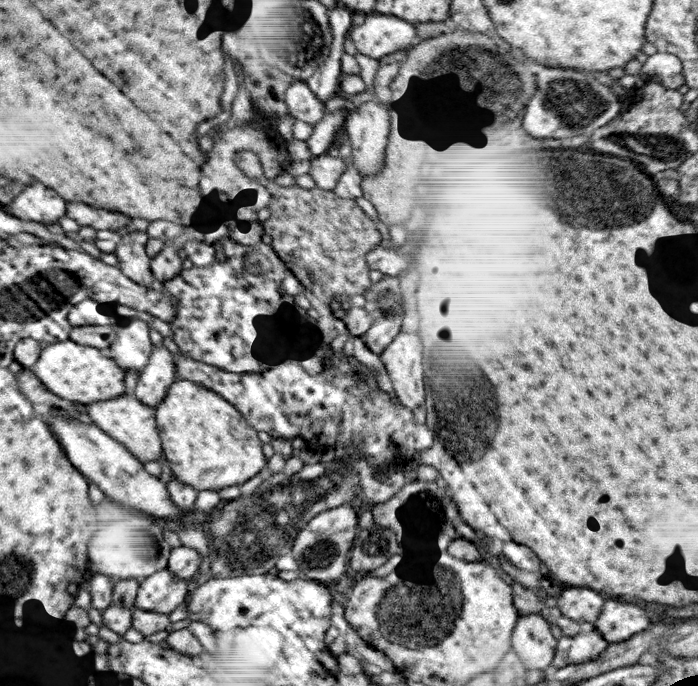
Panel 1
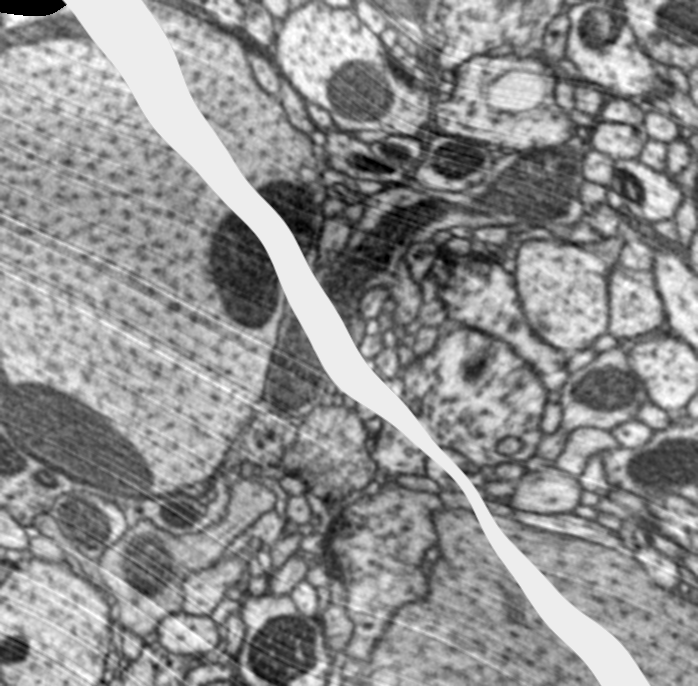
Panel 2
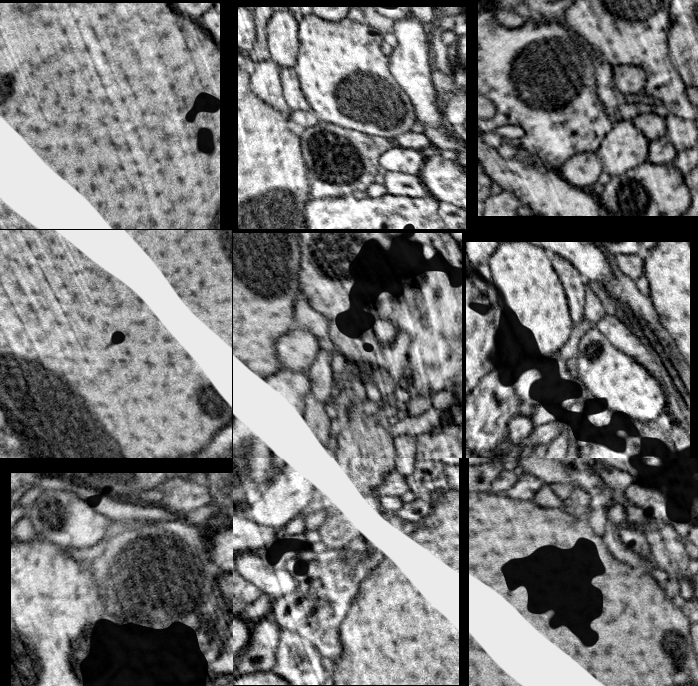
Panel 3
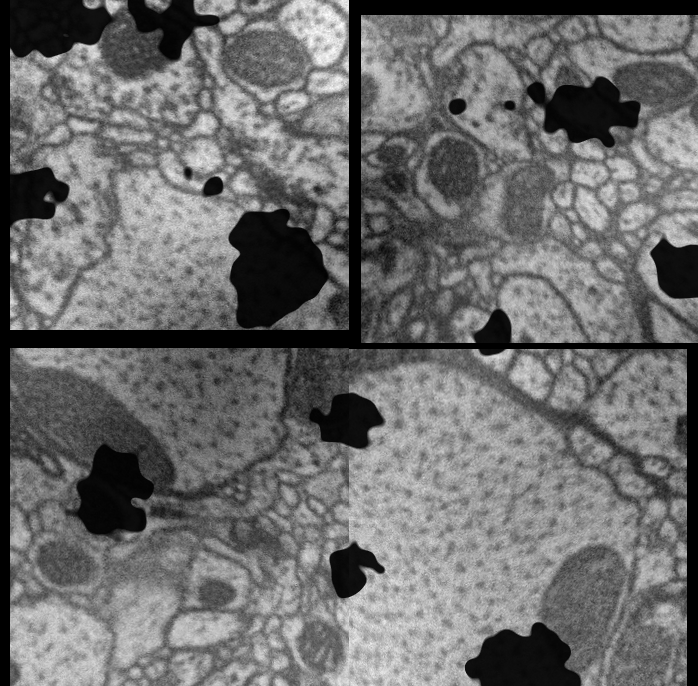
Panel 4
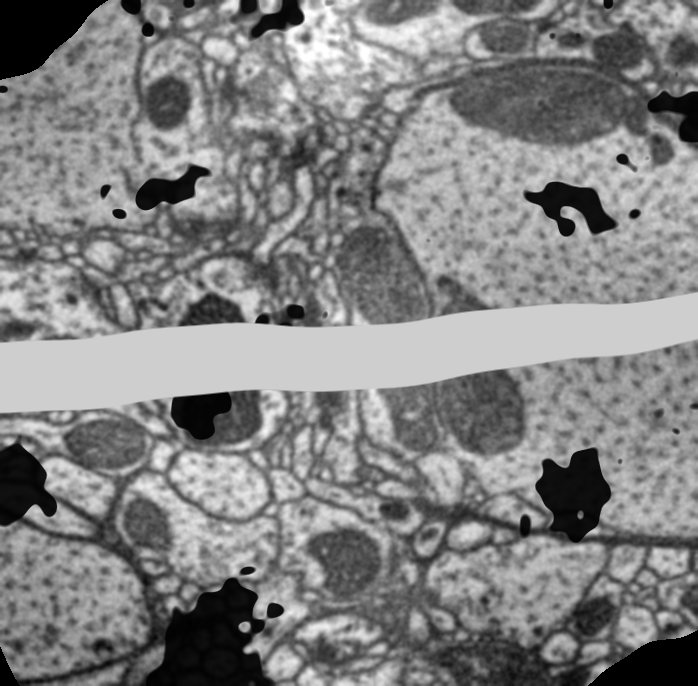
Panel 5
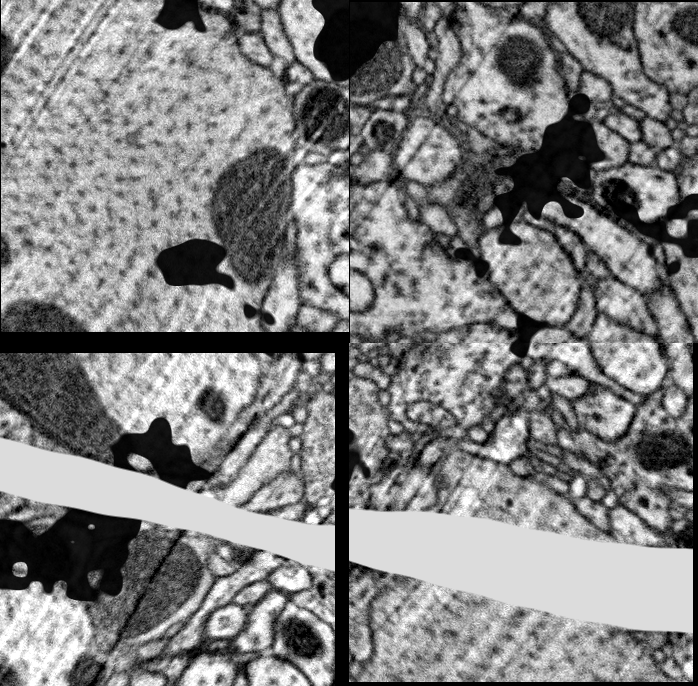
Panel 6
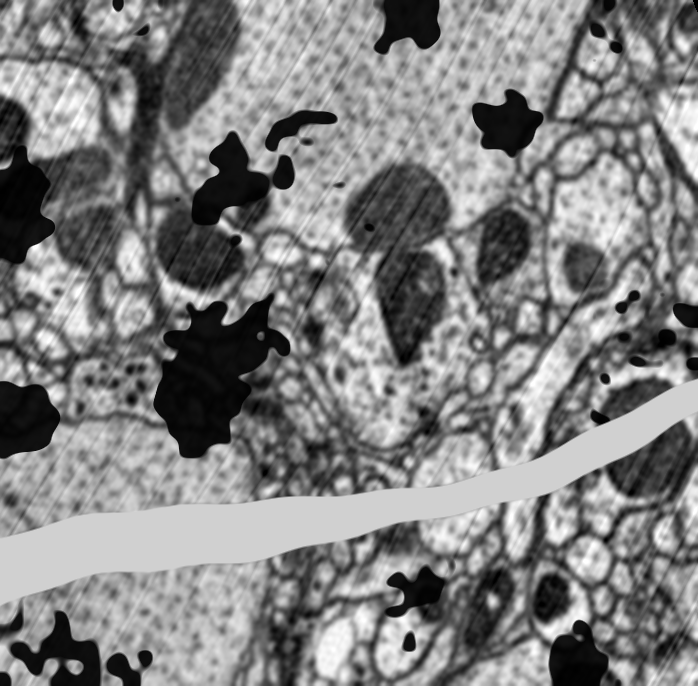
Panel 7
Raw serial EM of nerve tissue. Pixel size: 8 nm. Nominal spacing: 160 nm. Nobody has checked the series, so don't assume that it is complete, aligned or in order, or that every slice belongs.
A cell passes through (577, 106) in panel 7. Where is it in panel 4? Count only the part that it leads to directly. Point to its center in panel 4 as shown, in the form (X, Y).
(530, 373)

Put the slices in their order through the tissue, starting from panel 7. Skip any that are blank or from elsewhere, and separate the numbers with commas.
7, 3, 6, 1, 2, 4, 5

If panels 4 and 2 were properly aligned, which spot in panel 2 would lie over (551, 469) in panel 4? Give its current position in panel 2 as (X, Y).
(236, 91)

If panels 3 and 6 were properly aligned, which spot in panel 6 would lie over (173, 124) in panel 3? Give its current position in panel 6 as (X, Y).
(172, 97)

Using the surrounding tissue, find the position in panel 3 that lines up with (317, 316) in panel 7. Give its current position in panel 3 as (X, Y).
(359, 367)

